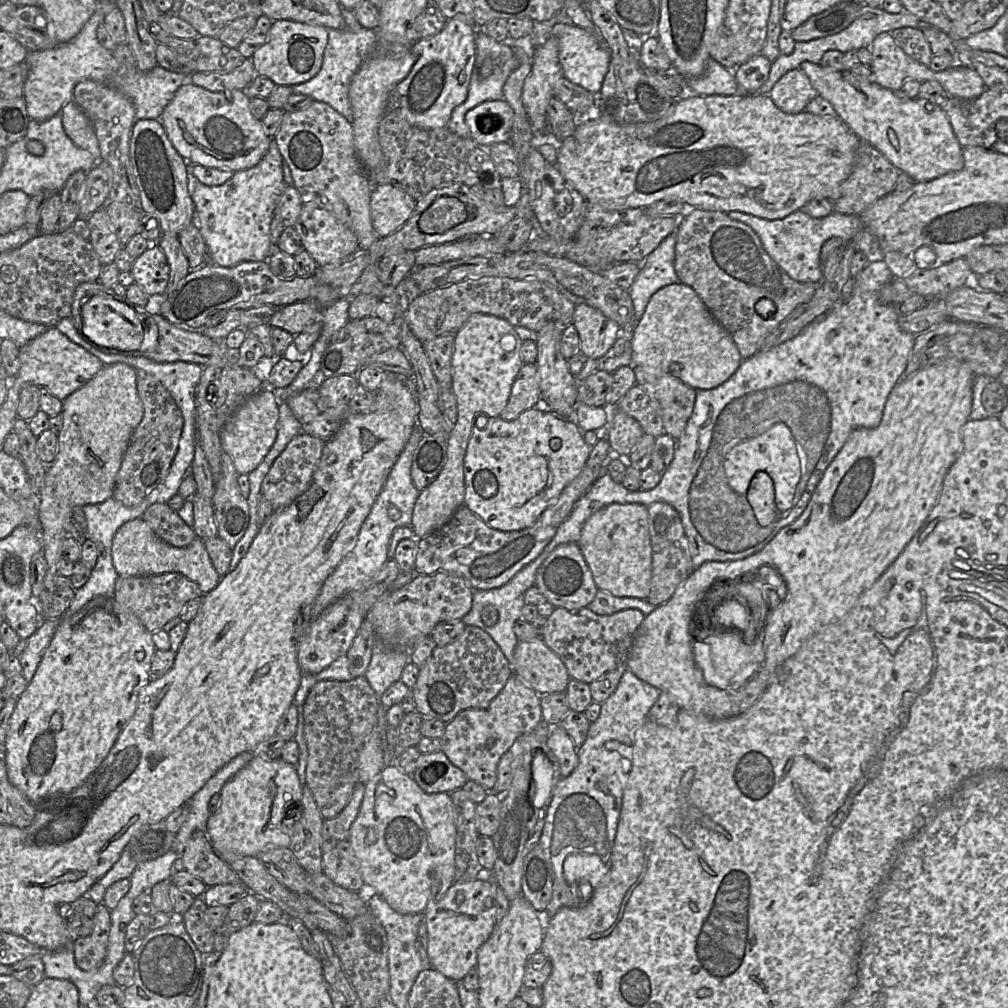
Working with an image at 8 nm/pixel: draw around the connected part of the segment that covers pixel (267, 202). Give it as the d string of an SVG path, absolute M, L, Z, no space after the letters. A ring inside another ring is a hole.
M274 138L260 162L248 169L239 170L223 184L208 186L190 174L188 165L188 193L194 204L194 223L205 242L208 260L222 267L231 267L244 261L267 261L275 248L270 240L270 225L274 210L286 187L283 177L283 156Z

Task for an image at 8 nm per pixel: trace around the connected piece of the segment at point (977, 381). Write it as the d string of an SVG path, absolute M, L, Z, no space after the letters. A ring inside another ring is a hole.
M975 376L972 386L972 408L970 420L998 417L1007 403L1006 387L999 379Z

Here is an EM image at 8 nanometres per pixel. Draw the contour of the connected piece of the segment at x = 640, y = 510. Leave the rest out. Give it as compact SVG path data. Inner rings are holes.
M612 503L584 524L579 547L598 589L617 597L647 599L652 576L652 546L648 506L639 503Z

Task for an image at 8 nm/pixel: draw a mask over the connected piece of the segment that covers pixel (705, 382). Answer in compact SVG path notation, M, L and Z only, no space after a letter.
M673 283L654 293L631 341L631 366L650 368L680 379L695 390L713 389L727 381L743 359L730 333L714 318L695 290L683 283Z

